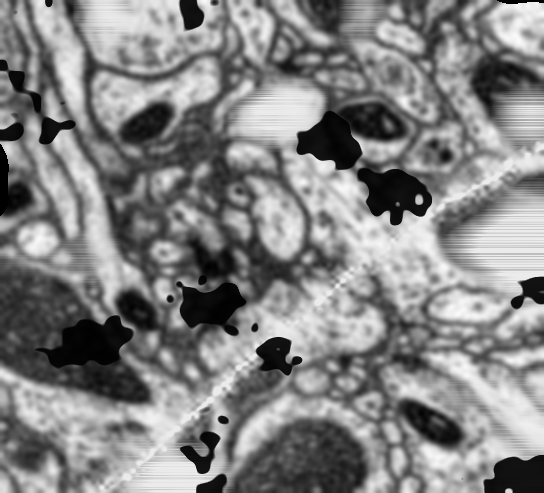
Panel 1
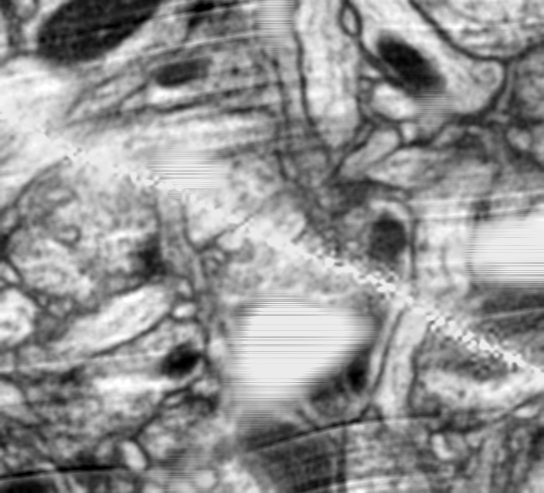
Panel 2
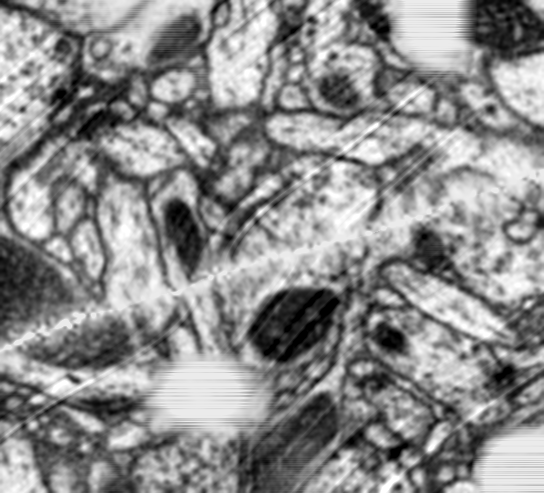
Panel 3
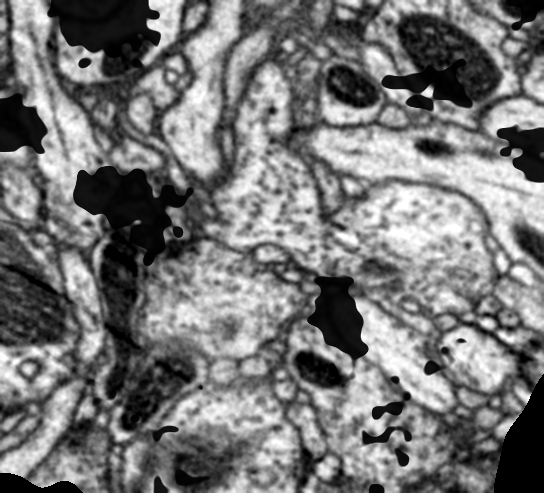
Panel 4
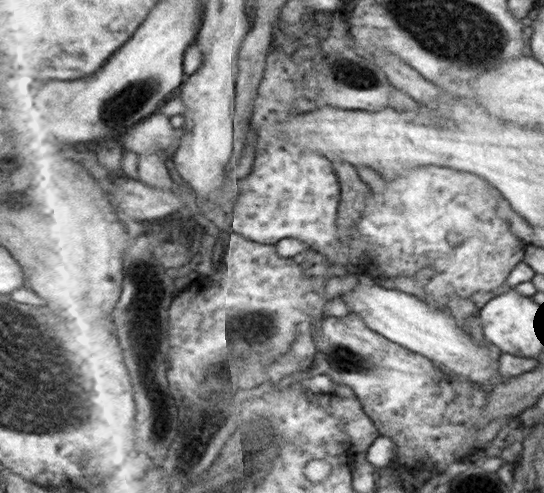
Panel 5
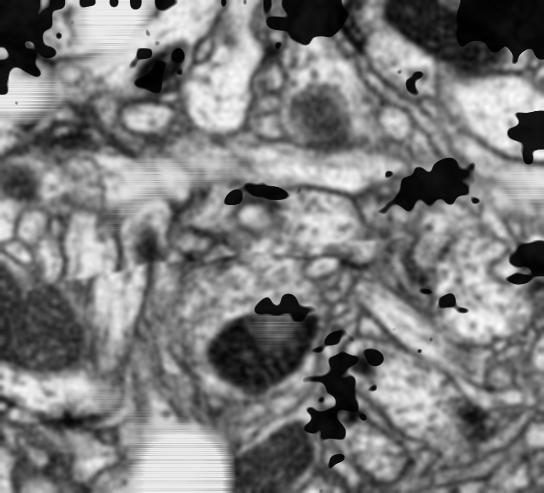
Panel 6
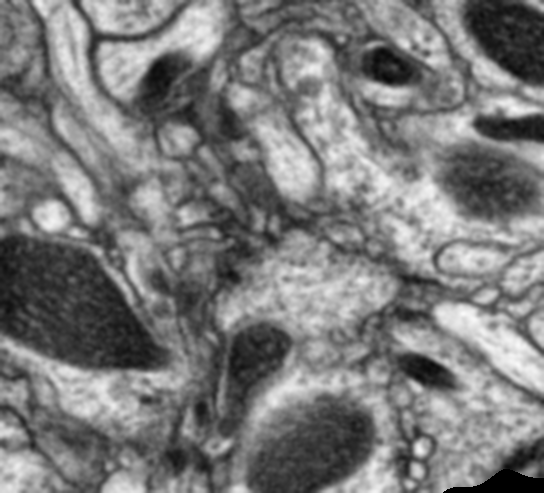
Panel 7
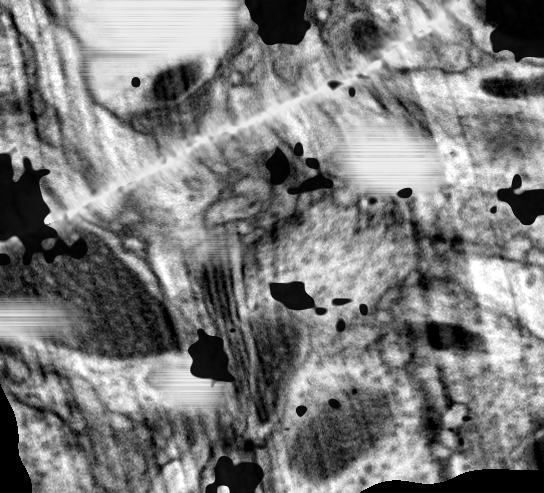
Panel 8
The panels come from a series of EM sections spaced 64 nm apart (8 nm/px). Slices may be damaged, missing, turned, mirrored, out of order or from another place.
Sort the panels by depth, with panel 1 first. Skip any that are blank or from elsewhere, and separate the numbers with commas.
1, 7, 8, 4, 5, 2, 3, 6

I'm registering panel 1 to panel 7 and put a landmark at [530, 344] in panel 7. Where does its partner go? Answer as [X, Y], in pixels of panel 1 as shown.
[528, 398]

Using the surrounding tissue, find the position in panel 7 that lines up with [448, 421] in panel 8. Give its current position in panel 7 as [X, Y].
[416, 453]

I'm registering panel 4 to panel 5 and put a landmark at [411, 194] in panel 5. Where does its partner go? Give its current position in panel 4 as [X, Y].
[393, 211]

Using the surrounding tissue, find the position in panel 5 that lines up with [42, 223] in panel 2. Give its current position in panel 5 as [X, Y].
[484, 226]

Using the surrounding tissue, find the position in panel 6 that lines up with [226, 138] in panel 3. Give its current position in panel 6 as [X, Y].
[208, 171]

